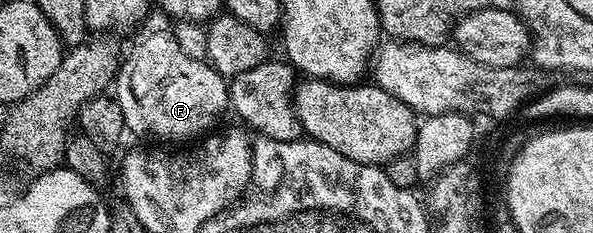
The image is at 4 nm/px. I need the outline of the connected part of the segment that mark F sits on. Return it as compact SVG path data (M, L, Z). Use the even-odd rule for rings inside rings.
M160 27L148 32L136 45L132 53L125 58L124 62L120 64L120 70L116 74L116 80L114 82L114 98L117 103L119 103L122 113L125 119L125 128L130 132L136 135L142 135L144 137L154 137L156 139L162 139L164 141L186 141L192 137L195 139L201 138L210 132L213 132L213 129L218 121L223 117L224 113L228 113L231 101L229 99L228 93L229 82L227 78L223 77L221 73L214 68L211 64L204 60L203 58L192 57L178 41L177 37L168 29Z

